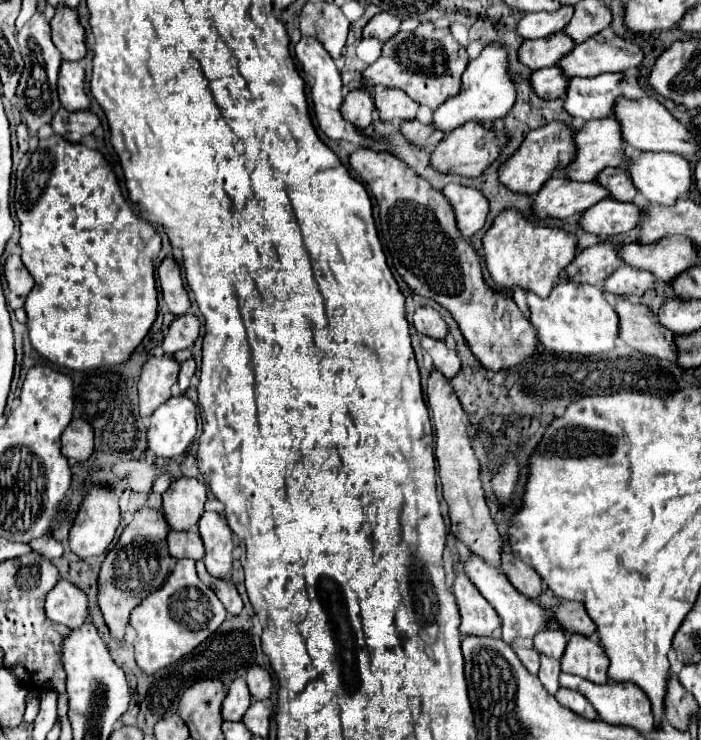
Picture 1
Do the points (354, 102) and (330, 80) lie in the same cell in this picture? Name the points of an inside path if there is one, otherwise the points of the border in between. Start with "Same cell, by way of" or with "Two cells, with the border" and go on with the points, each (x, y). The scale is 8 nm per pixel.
Two cells, with the border (345, 92), (344, 101), (340, 106), (341, 115), (348, 122), (350, 122), (350, 124), (353, 124), (359, 131), (362, 131)

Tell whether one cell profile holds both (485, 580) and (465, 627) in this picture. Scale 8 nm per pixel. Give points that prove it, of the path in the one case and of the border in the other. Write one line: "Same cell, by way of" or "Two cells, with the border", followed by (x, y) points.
Two cells, with the border (459, 570), (472, 581), (472, 584), (475, 584), (478, 592), (482, 594), (498, 613), (498, 616), (501, 618), (499, 632)

